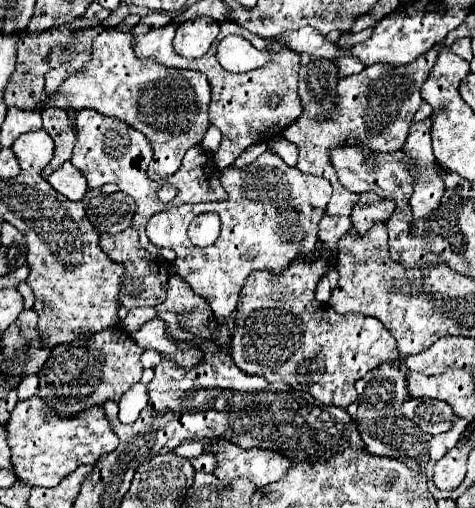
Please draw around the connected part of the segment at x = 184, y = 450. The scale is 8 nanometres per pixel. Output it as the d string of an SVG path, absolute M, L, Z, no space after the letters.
M185 441L183 445L179 445L179 447L175 449L177 455L187 457L187 459L195 459L195 457L199 457L203 451L205 451L203 443L197 443L197 441Z

